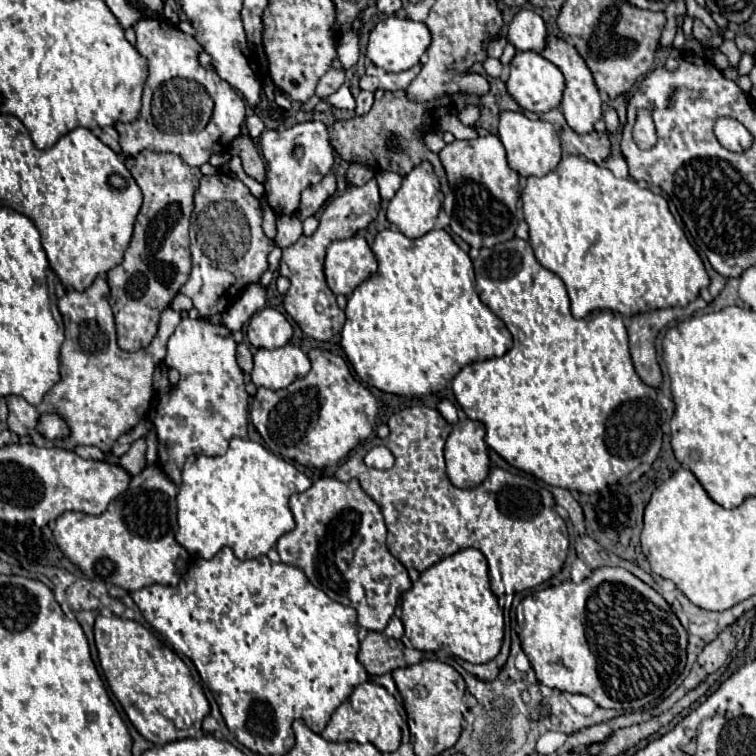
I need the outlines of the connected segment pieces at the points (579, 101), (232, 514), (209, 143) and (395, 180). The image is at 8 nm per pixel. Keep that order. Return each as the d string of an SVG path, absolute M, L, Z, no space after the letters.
M549 36L547 38L547 48L541 52L543 58L547 58L549 62L553 62L565 76L565 92L563 92L563 102L561 102L561 110L565 114L565 120L567 124L577 132L577 134L589 134L593 132L593 126L597 120L601 120L603 116L603 102L599 98L599 90L593 82L593 76L591 76L591 70L587 68L585 60L579 56L579 52L575 50L575 46L567 44L565 40L561 38L553 38Z
M233 438L227 452L221 456L189 456L183 466L183 482L177 494L177 542L187 548L191 556L213 558L223 546L229 546L237 558L257 558L267 554L275 542L295 528L289 510L289 496L311 486L311 478L299 472L293 464L275 456L259 442L247 438Z
M141 18L133 26L137 34L137 52L147 58L149 76L143 88L143 104L139 118L133 122L117 122L119 146L123 156L137 156L143 150L173 152L189 166L209 162L215 150L225 150L239 136L245 120L245 102L239 92L217 76L213 68L199 64L203 46L189 34L167 24L161 18Z
M379 174L377 182L379 182L379 192L383 200L391 200L395 196L395 192L401 186L401 176L399 174Z

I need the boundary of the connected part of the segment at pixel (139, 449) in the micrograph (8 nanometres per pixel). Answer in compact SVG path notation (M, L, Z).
M139 438L137 442L133 442L133 446L129 448L129 452L119 458L119 464L131 476L139 474L145 468L145 450L147 450L147 440L145 438Z

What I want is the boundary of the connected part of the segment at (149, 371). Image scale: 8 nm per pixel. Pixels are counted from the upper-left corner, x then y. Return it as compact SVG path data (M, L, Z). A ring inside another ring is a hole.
M103 276L83 290L67 290L59 300L59 310L65 320L65 342L61 348L61 380L49 390L39 406L25 404L21 396L9 396L9 430L19 438L31 438L37 446L57 446L73 450L75 446L97 446L109 452L115 440L135 428L151 410L153 372L165 360L167 340L181 322L181 314L167 308L161 314L159 332L153 342L139 352L123 352L117 346L115 322L109 306L109 286ZM43 414L57 414L65 420L69 434L65 440L47 440L37 432L37 422Z

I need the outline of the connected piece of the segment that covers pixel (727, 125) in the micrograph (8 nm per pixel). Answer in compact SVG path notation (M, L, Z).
M721 118L715 124L715 136L727 150L733 152L743 152L753 144L753 136L737 120L729 120L729 118Z

